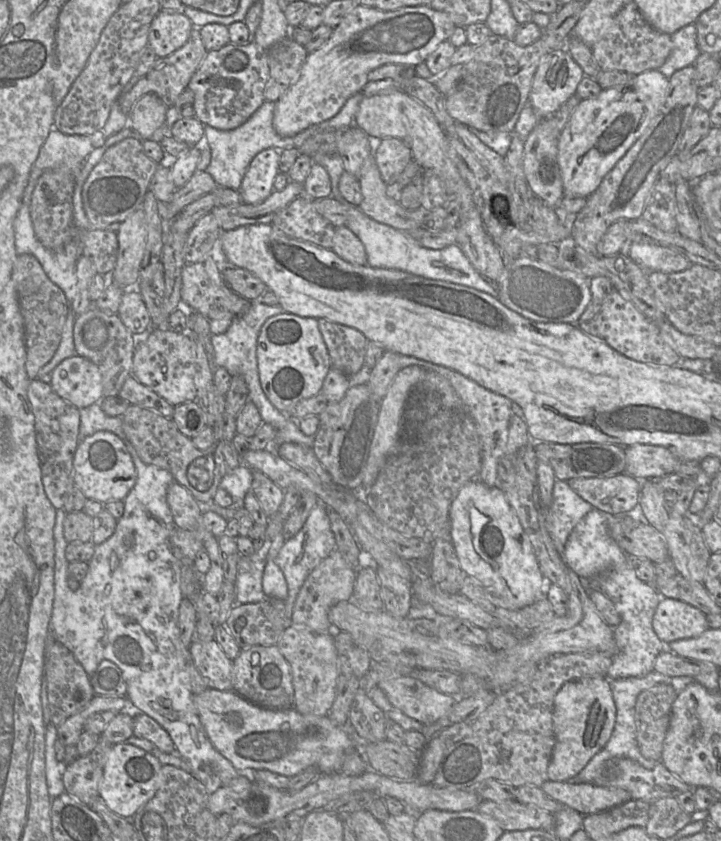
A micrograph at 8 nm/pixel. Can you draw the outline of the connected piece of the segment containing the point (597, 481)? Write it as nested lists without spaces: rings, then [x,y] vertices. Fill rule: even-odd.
[[[622,473],[610,478],[574,478],[569,486],[594,508],[622,515],[639,505],[642,481]]]

